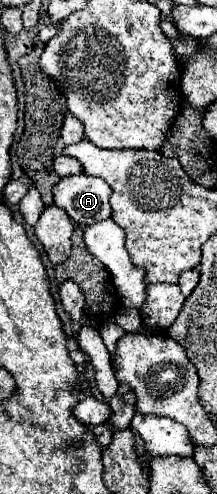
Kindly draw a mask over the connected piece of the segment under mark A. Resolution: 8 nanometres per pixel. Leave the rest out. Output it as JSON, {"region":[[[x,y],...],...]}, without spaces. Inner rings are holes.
{"region":[[[84,172],[66,176],[54,186],[54,204],[64,208],[78,226],[90,226],[112,216],[110,188],[104,180]]]}

